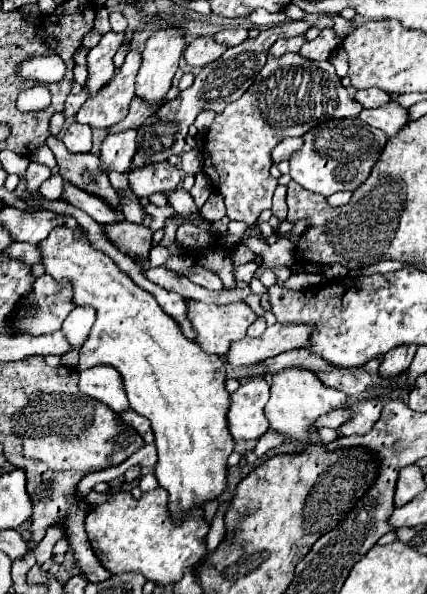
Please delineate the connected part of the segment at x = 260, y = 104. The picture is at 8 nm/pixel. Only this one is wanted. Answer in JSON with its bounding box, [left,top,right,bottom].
[203,53,363,227]

